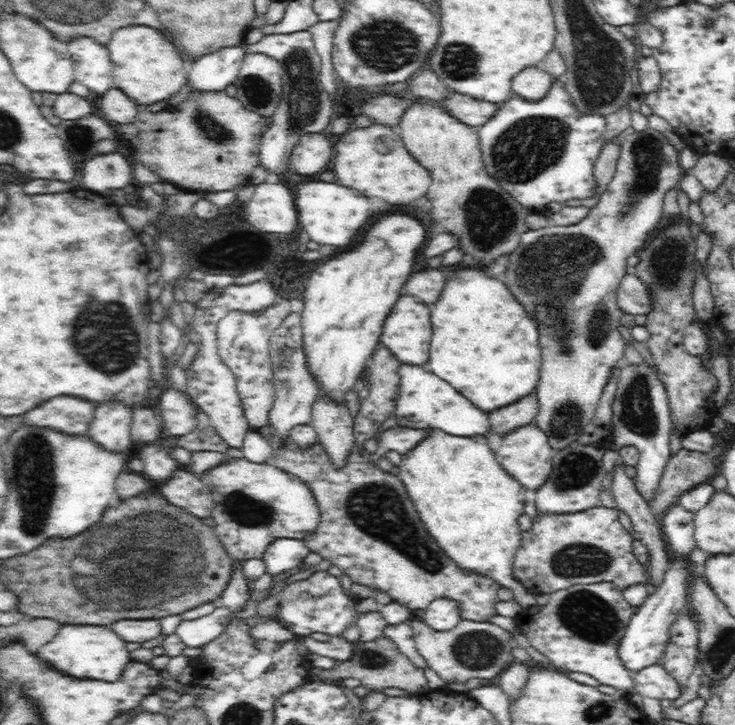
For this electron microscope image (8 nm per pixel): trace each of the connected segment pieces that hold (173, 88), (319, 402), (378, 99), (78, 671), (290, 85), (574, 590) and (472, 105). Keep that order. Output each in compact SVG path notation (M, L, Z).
M131 24L114 31L107 49L114 62L114 86L120 87L136 104L149 105L174 95L187 80L188 66L180 50L162 30Z
M322 395L313 400L311 425L334 467L344 467L350 450L356 446L353 422L347 406L341 406L330 396Z
M373 96L366 105L360 107L360 114L375 118L374 123L386 123L386 126L398 127L402 111L416 102L413 97L404 100L397 96Z
M62 624L56 636L38 648L38 656L50 663L54 670L78 679L98 679L114 682L120 678L124 667L131 661L126 641L106 626L76 626Z
M309 31L265 34L261 40L246 45L246 54L262 53L274 58L282 67L282 92L274 114L268 118L268 130L260 139L260 164L270 172L284 172L289 156L302 133L327 132L332 125L332 101L320 81L321 58Z
M614 583L578 584L564 590L560 589L550 594L549 602L544 605L534 605L524 608L520 615L515 616L516 628L525 634L529 643L542 656L547 658L550 666L557 669L585 672L600 680L602 684L616 686L622 693L629 692L634 681L632 673L624 668L618 656L618 643L626 625L634 614L634 607L626 602L622 589Z
M452 92L450 97L439 102L442 107L446 107L446 111L450 111L450 115L456 116L459 121L474 128L486 124L486 121L490 120L502 105L501 103L476 100L458 92Z

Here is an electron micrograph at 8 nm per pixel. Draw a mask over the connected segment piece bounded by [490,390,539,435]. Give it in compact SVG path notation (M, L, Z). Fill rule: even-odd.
M529 392L525 398L520 398L508 407L499 407L490 416L490 430L504 435L514 427L522 427L536 418L539 410L538 393Z

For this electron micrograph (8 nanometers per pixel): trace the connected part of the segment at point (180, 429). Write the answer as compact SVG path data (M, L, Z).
M165 386L160 395L161 428L164 435L182 436L192 432L197 425L195 408L184 397L184 392Z

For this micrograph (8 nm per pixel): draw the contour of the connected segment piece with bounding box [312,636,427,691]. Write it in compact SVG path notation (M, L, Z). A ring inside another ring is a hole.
M384 636L371 641L356 641L352 656L348 660L337 662L332 670L325 669L322 672L320 668L312 666L312 680L334 680L334 678L358 678L361 685L370 691L382 691L390 687L417 690L427 684L424 669L418 668L399 651L394 641Z

